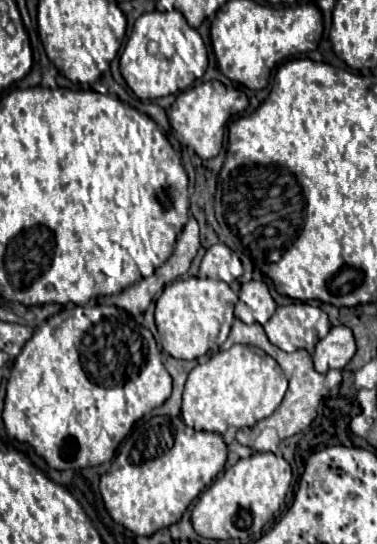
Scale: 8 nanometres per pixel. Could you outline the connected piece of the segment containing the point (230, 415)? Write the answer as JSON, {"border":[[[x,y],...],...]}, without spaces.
{"border":[[[233,344],[229,350],[213,354],[205,364],[197,364],[185,382],[181,416],[195,430],[223,434],[229,426],[245,428],[271,416],[283,400],[287,378],[279,364],[257,346]]]}

